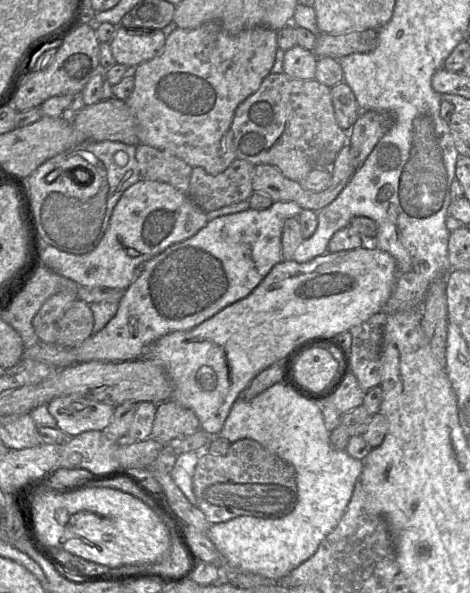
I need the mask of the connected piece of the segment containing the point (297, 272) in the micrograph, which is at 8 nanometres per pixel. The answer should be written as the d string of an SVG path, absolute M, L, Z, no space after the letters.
M359 248L335 253L327 252L305 263L298 263L294 260L281 261L272 267L269 273L247 297L225 307L213 317L190 330L175 331L159 338L145 348L145 353L141 357L154 360L165 369L173 384L171 399L191 409L199 420L200 429L210 435L211 438L214 438L217 437L217 433L221 431L225 419L232 405L238 399L240 392L247 387L256 375L267 367L278 363L280 358L282 358L296 343L316 335L337 335L341 332L349 331L351 328L368 320L374 314L379 313L390 299L396 284L396 279L397 264L395 259L389 253L375 248Z

